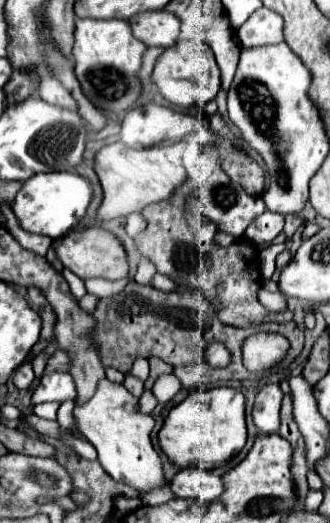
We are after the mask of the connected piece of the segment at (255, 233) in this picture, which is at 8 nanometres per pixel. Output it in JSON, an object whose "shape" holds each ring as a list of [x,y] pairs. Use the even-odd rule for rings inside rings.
{"shape":[[[266,211],[248,225],[246,237],[254,243],[266,243],[276,239],[282,233],[282,227],[284,227],[284,217],[280,217],[278,213]]]}

